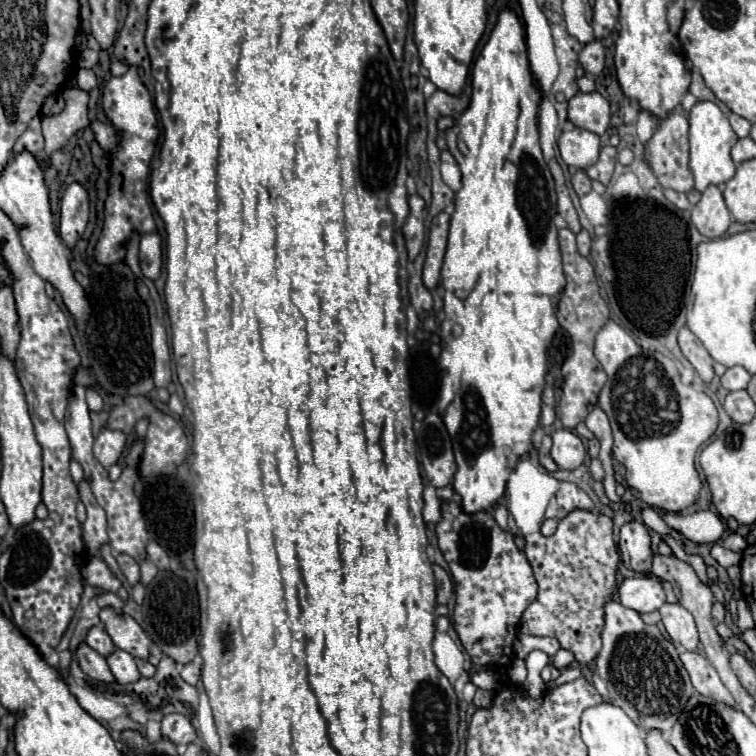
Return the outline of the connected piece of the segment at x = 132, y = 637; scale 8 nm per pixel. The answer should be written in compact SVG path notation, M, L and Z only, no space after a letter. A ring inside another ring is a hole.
M112 608L100 610L100 620L106 624L106 632L114 640L116 648L132 654L134 658L148 660L152 640L140 628L140 624L130 616L120 616Z

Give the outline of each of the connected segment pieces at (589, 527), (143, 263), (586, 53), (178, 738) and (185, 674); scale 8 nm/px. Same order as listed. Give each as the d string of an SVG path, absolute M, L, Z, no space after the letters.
M574 510L560 520L552 536L544 538L540 532L528 534L524 552L538 582L538 596L524 610L519 632L530 636L556 636L562 648L568 648L580 664L590 664L602 646L602 606L612 598L616 564L620 560L612 536L612 520L604 514Z
M144 234L140 238L140 268L150 280L156 280L162 270L162 240L158 234Z
M598 40L586 44L580 50L580 64L582 64L584 72L592 74L592 76L598 76L604 70L604 48Z
M170 714L162 718L162 736L168 738L172 744L196 742L196 730L182 714Z
M194 662L186 664L186 666L182 668L182 678L184 678L188 684L196 686L196 684L198 684L198 680L200 680L200 668L198 668Z

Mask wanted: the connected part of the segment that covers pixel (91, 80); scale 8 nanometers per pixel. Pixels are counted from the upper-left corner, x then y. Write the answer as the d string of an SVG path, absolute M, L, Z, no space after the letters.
M78 70L76 80L78 80L78 88L86 92L90 92L96 86L96 74L92 70Z

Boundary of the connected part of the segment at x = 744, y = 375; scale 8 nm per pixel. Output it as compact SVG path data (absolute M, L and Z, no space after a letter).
M732 366L724 372L724 376L720 378L722 388L726 388L728 392L736 392L736 390L744 390L750 382L750 374L742 368L742 366Z

